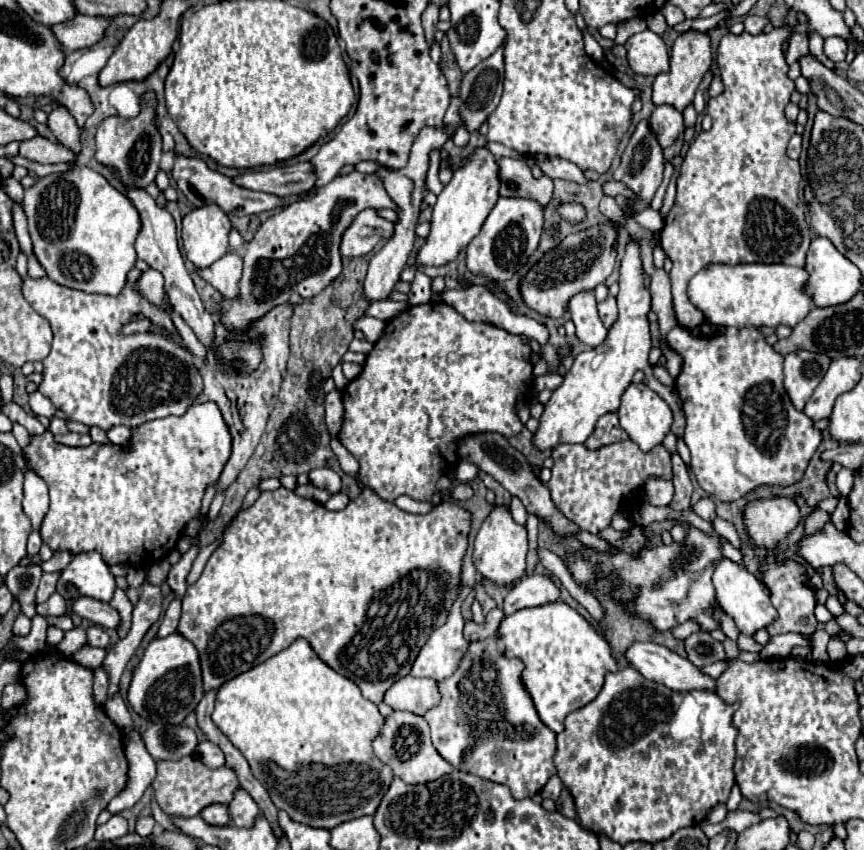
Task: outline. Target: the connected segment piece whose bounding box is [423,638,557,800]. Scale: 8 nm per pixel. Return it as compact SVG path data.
M495 638L471 642L457 672L453 676L449 676L447 680L439 682L441 704L423 716L431 726L433 746L447 762L453 764L453 768L509 786L511 796L515 800L531 798L531 796L539 794L543 790L543 786L547 784L547 780L551 776L555 776L555 772L557 772L553 766L555 732L549 730L539 720L537 710L519 680L521 670L523 670L521 660L505 658L501 654Z

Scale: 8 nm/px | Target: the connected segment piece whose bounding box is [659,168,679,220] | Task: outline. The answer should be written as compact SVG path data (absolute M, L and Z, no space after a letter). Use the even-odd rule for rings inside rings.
M675 168L675 174L673 174L671 184L669 184L669 188L667 188L667 194L665 194L665 198L663 198L663 206L661 206L661 210L659 210L659 214L661 214L663 220L665 220L665 216L669 214L671 206L673 206L673 200L675 200L675 178L677 178L677 174L679 174L679 170Z

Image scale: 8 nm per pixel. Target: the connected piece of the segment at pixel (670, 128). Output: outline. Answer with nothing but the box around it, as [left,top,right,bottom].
[649,104,685,148]

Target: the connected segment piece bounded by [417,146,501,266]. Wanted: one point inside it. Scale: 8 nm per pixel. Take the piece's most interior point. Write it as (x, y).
(460, 210)

